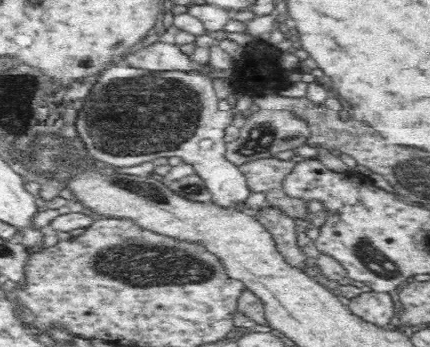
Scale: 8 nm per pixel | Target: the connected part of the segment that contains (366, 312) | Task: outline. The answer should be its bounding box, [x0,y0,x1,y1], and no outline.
[348,293,394,327]

